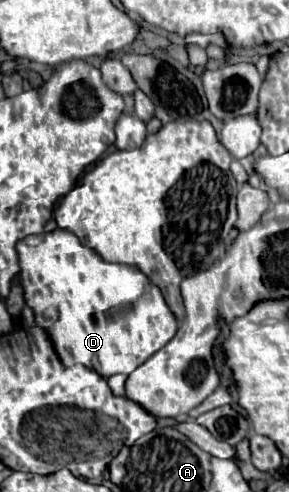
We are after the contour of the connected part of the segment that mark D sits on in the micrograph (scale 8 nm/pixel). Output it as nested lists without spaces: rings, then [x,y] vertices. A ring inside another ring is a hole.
[[[53,230],[49,234],[41,232],[41,234],[35,234],[35,236],[27,236],[23,238],[19,244],[17,244],[17,252],[19,252],[19,264],[21,264],[21,272],[19,272],[19,280],[23,284],[23,290],[25,290],[25,302],[29,308],[33,308],[35,312],[35,322],[37,326],[45,328],[55,344],[55,350],[59,354],[59,358],[63,360],[65,366],[73,366],[73,364],[83,364],[87,368],[93,368],[95,372],[99,372],[101,376],[109,378],[113,374],[131,374],[137,366],[141,366],[149,356],[153,356],[157,350],[161,350],[177,332],[177,320],[173,316],[173,312],[169,310],[169,306],[165,304],[163,300],[163,294],[161,290],[141,272],[137,270],[135,266],[129,266],[129,264],[113,264],[113,262],[105,262],[93,248],[89,246],[83,246],[79,242],[79,238],[73,234],[73,232],[67,232],[67,230]]]

